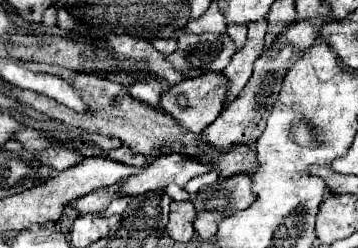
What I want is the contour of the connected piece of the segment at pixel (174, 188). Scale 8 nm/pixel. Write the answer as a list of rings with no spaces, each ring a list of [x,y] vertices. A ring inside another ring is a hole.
[[[176,184],[168,185],[165,189],[167,195],[169,195],[174,201],[187,201],[191,200],[191,195],[186,192],[182,187]]]

